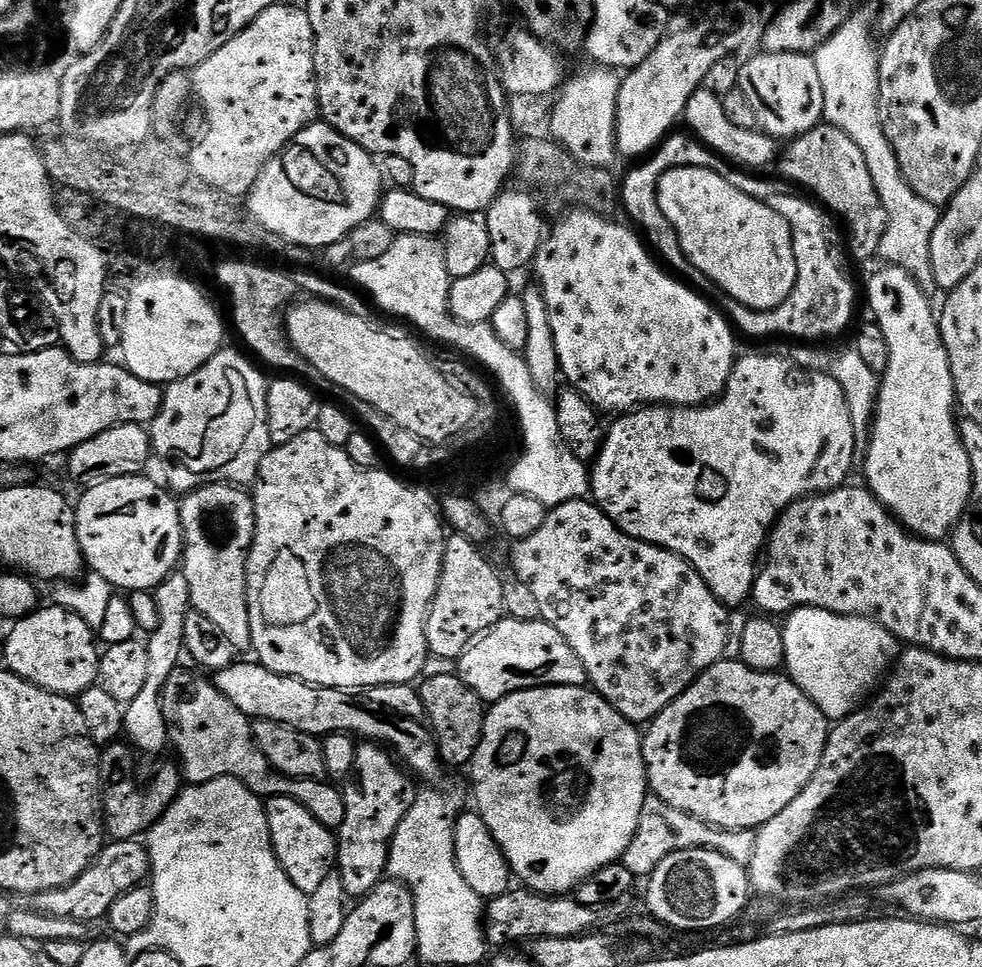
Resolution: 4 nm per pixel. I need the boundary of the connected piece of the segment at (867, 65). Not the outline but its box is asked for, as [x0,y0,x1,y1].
[814,18,941,294]

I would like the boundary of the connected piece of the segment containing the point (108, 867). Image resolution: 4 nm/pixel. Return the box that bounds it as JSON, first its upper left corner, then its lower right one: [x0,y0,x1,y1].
[30,839,152,925]

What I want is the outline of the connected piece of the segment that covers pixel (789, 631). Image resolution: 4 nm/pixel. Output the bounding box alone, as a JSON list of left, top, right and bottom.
[782,608,902,722]

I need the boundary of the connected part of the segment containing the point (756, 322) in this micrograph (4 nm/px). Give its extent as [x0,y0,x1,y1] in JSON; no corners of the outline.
[718,192,856,340]

